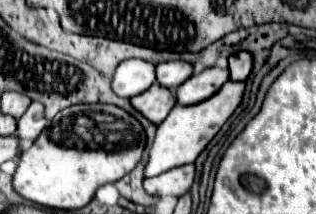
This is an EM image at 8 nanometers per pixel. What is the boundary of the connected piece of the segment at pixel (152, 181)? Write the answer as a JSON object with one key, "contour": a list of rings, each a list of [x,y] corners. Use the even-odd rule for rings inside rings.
{"contour":[[[185,164],[185,166],[169,170],[161,176],[145,178],[143,186],[153,196],[175,196],[175,198],[179,198],[185,192],[189,192],[193,178],[195,178],[195,164]]]}

